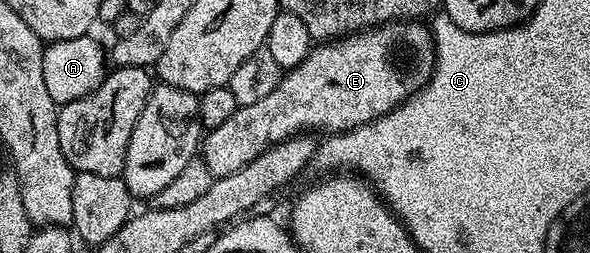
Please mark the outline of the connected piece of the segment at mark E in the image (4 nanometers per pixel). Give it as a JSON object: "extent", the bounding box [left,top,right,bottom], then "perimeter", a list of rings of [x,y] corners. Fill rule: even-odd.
{"extent":[200,18,434,178],"perimeter":[[[395,18],[377,28],[367,28],[365,32],[355,32],[353,36],[343,36],[340,40],[311,47],[304,62],[289,69],[268,98],[252,102],[252,106],[238,107],[228,122],[209,129],[200,145],[200,158],[216,178],[236,174],[236,170],[252,162],[252,158],[260,158],[260,154],[273,144],[303,134],[347,132],[388,114],[425,88],[434,72],[434,57],[428,54],[428,46],[434,43],[434,33],[422,24],[425,23],[414,18]]]}

